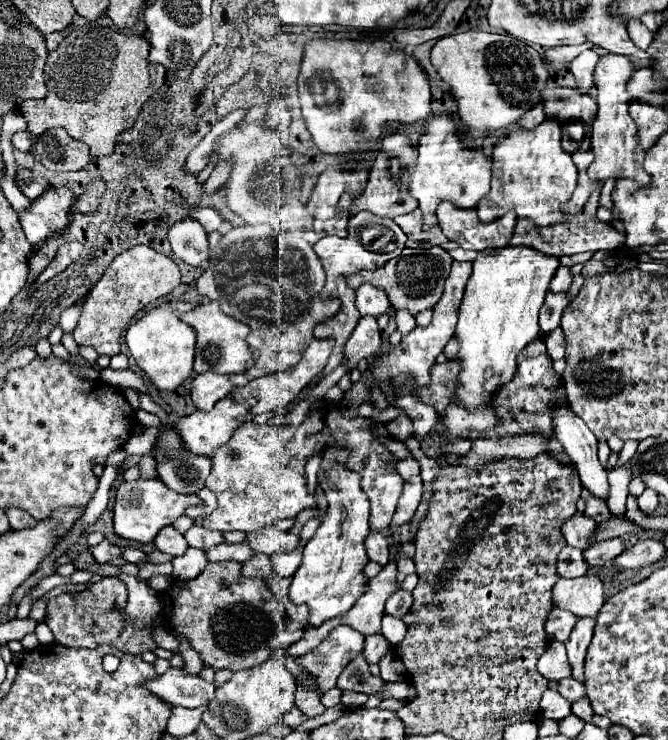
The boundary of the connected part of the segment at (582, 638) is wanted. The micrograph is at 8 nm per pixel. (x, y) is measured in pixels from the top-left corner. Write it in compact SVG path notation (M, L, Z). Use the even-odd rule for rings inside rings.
M578 618L576 626L572 628L570 638L566 640L566 650L568 650L568 660L572 664L572 676L578 680L584 680L584 654L586 648L592 640L592 632L594 632L594 618Z

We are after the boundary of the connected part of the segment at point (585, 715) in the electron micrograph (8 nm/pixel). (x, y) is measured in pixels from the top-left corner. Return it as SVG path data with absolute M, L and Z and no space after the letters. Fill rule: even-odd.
M582 698L582 700L574 702L574 704L572 704L572 714L576 714L578 718L582 718L584 722L592 722L592 718L594 718L594 710L592 710L588 698Z

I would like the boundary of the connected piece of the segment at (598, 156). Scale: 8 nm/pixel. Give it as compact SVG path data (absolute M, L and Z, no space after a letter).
M606 54L596 64L594 72L594 86L596 86L596 102L598 102L598 114L596 122L592 126L592 152L594 162L588 168L588 176L592 180L608 180L608 178L630 178L636 180L636 174L642 170L644 164L644 150L638 144L636 138L636 124L628 114L630 96L626 92L626 82L634 72L634 64L626 56L618 54Z

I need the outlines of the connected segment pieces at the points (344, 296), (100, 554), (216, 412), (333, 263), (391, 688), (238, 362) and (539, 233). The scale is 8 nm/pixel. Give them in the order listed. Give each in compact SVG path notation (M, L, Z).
M344 278L338 280L338 298L342 300L340 312L334 318L330 318L330 320L326 320L326 322L322 322L322 324L318 324L314 328L314 338L318 338L318 340L326 340L326 338L334 340L334 350L332 350L330 360L328 360L328 364L326 364L326 368L322 372L324 375L332 372L342 362L344 344L348 342L352 330L356 328L356 324L360 320L360 312L354 306L354 290L348 288Z
M102 540L96 548L92 548L92 556L96 558L96 562L106 564L106 562L110 562L110 560L114 560L114 558L122 556L122 548L118 548L118 546L110 544L108 540Z
M222 398L216 402L216 406L210 410L210 412L204 412L204 410L196 410L184 418L180 418L174 428L178 430L180 434L180 440L182 444L186 446L186 450L190 454L196 454L196 456L212 456L212 452L226 444L234 432L234 428L238 428L250 414L250 406L254 404L254 400L246 400L246 402L234 402L232 398Z
M360 212L352 216L348 224L348 238L338 238L338 236L324 236L314 244L314 252L318 254L324 272L326 272L326 284L322 288L322 296L330 298L336 290L336 280L340 276L350 276L354 272L360 272L362 268L374 270L380 268L382 264L390 262L392 258L400 256L406 244L406 234L386 218L376 218L370 212Z
M384 682L382 690L376 692L376 698L384 700L384 698L396 698L396 700L412 700L414 698L414 688L408 682Z
M204 302L182 316L186 324L190 324L196 332L196 360L194 360L194 372L216 372L216 374L238 374L246 372L254 366L252 352L246 344L246 336L250 334L250 328L230 316L226 316L218 304Z
M572 214L566 224L560 224L554 228L534 228L532 224L526 224L526 220L518 220L510 244L528 246L532 250L542 252L544 256L562 258L562 256L574 256L580 252L598 252L598 250L610 254L614 248L624 244L624 236L616 232L614 228L610 228L608 224L600 222L598 218L586 218L584 214Z

